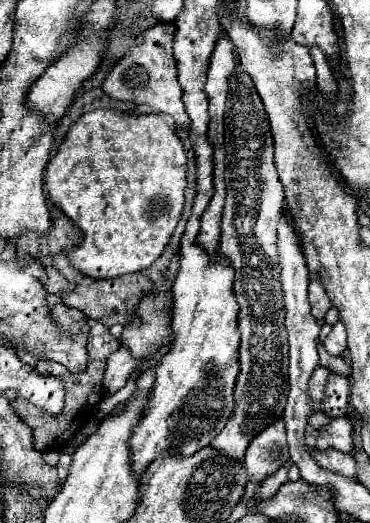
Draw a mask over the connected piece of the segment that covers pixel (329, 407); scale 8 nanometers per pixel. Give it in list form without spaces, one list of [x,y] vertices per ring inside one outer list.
[[[330,371],[324,393],[326,393],[326,397],[320,403],[320,411],[324,411],[328,417],[344,415],[348,399],[350,399],[350,381],[348,381],[348,377]]]

